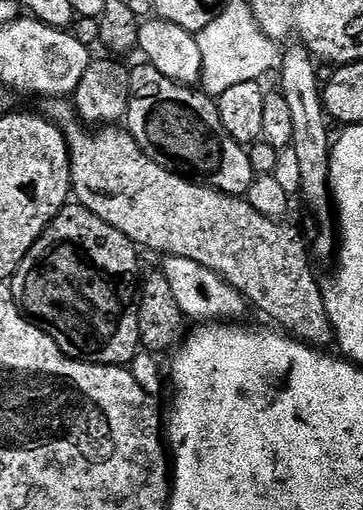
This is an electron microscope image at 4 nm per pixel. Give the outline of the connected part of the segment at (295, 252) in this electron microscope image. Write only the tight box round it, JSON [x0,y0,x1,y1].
[50,102,334,350]

